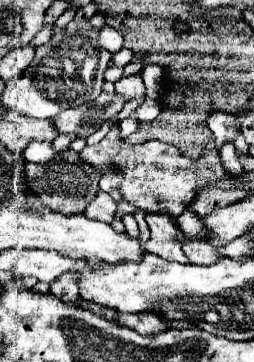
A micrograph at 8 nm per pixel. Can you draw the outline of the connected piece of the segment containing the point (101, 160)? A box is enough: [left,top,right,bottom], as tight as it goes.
[80,127,236,213]

